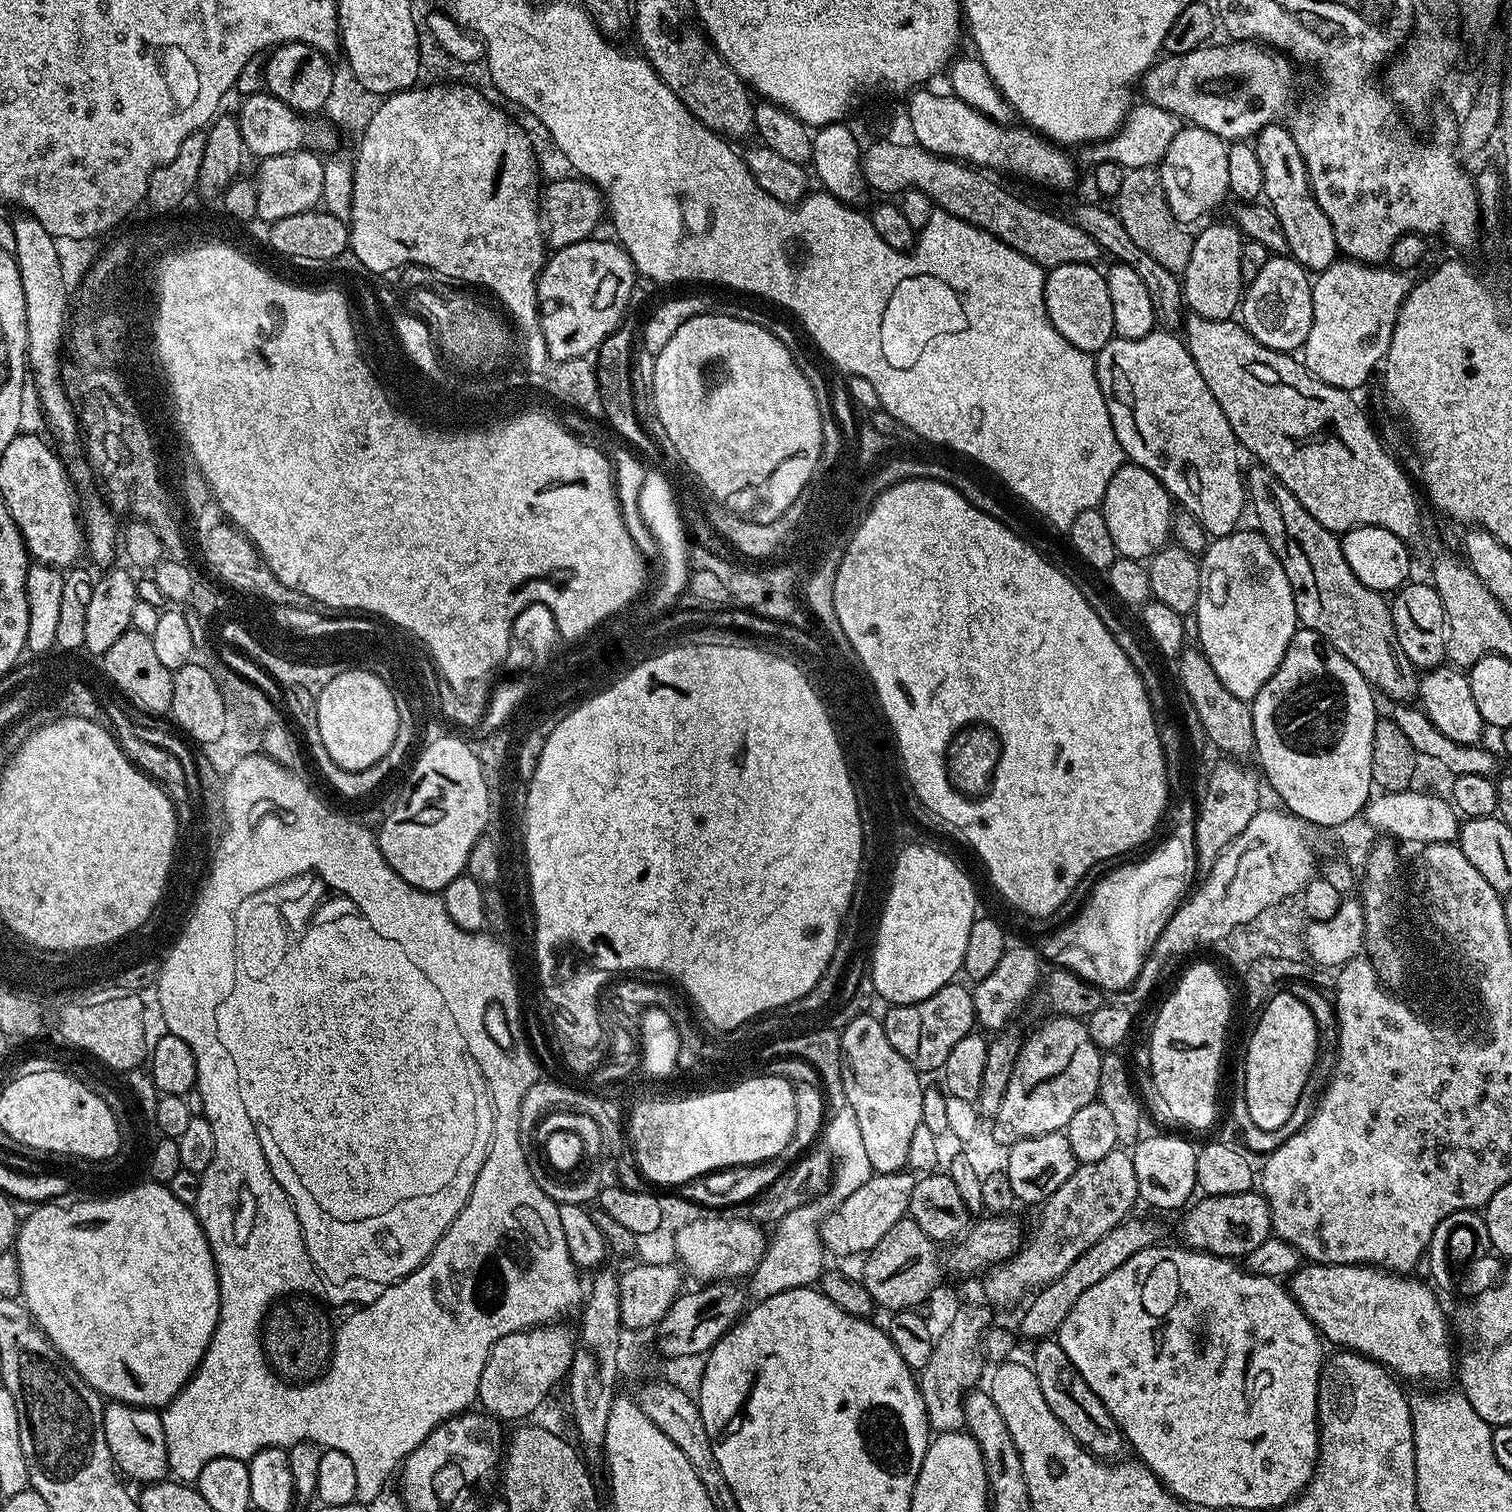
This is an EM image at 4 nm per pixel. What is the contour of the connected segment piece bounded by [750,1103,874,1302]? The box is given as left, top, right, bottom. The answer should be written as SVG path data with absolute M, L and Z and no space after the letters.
M846 1103L831 1113L830 1119L824 1126L822 1144L834 1161L830 1191L815 1202L790 1210L790 1214L783 1216L780 1223L775 1225L776 1237L773 1240L771 1237L767 1241L760 1265L750 1273L750 1276L756 1280L756 1294L752 1297L753 1301L759 1302L786 1290L810 1288L819 1281L826 1271L824 1265L826 1249L820 1241L821 1222L836 1205L843 1202L850 1194L854 1194L854 1190L858 1190L858 1186L862 1186L862 1182L866 1182L874 1174L870 1166L870 1157L866 1155L862 1143L858 1114L849 1104Z

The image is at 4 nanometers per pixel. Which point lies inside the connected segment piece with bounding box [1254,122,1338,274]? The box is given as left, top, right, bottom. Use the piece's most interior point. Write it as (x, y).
(1287, 190)

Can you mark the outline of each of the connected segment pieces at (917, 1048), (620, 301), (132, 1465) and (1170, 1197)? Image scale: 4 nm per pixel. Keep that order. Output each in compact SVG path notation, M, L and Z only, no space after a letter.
M960 982L942 986L930 998L920 1000L917 1004L897 1004L892 1006L882 1021L886 1030L886 1038L890 1038L890 1046L916 1067L916 1071L927 1074L943 1069L946 1058L950 1058L950 1050L954 1050L957 1042L962 1042L973 1031L978 1013L975 1010L973 993L964 989Z
M589 238L555 249L545 259L544 269L536 282L536 296L540 306L540 330L544 335L544 345L549 361L555 362L566 358L578 358L595 353L605 338L621 327L624 311L628 308L628 299L632 296L632 287L638 281L638 273L630 254L619 243L608 240Z
M117 1400L105 1403L104 1429L112 1460L129 1481L137 1480L137 1485L143 1486L154 1484L169 1475L166 1434L162 1430L162 1418L157 1409L135 1408L133 1404L123 1404Z
M1145 1135L1138 1139L1130 1155L1134 1162L1134 1174L1138 1178L1140 1200L1152 1208L1183 1209L1193 1199L1192 1192L1197 1191L1197 1151L1197 1145L1192 1145L1190 1141L1183 1140L1180 1136Z

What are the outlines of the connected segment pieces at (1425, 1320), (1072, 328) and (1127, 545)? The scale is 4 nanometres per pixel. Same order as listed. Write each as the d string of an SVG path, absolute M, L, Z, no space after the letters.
M1305 1263L1290 1277L1290 1291L1298 1306L1329 1345L1340 1350L1359 1352L1375 1364L1383 1364L1401 1381L1421 1380L1428 1386L1444 1386L1454 1376L1452 1340L1448 1337L1448 1320L1444 1308L1436 1301L1432 1288L1415 1280L1412 1274L1397 1274L1371 1264Z
M1067 264L1051 269L1044 277L1046 314L1054 322L1054 330L1083 352L1097 353L1114 339L1114 306L1110 306L1110 290L1103 271L1091 264Z
M1125 462L1110 478L1110 486L1106 486L1104 503L1099 511L1104 515L1110 537L1120 556L1141 562L1151 558L1159 548L1169 543L1172 534L1172 514L1174 501L1172 495L1142 466Z

